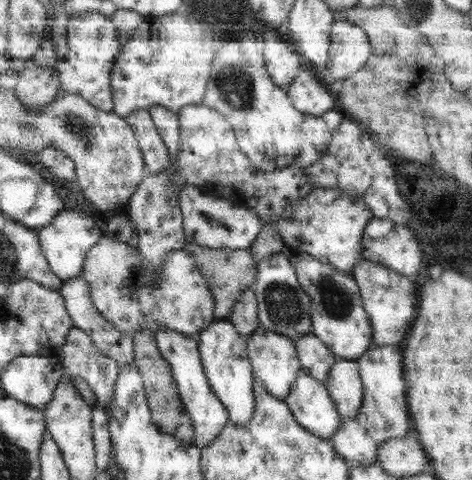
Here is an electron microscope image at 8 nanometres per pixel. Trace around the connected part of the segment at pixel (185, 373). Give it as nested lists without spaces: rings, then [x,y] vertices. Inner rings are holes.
[[[157,324],[155,339],[161,355],[170,364],[180,400],[192,421],[194,443],[200,449],[206,448],[222,432],[224,425],[229,421],[229,414],[210,388],[201,361],[197,338],[184,336]]]

